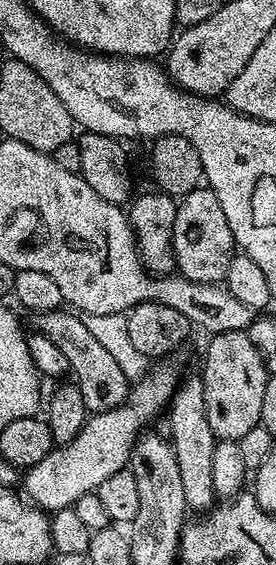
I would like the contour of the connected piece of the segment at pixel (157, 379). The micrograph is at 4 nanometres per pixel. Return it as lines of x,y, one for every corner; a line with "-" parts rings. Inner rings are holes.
159,362
147,375
130,385
127,400
117,408
103,408
96,414
88,415
81,434
73,442
52,447
50,454
41,458
37,466
26,469
22,491
26,499
36,508
42,508
48,514
54,514
62,508
75,505
81,494
98,490
101,482
117,470
131,463
131,447
139,439
143,428
154,416
162,417
168,411
175,389
179,387
181,372
171,362

